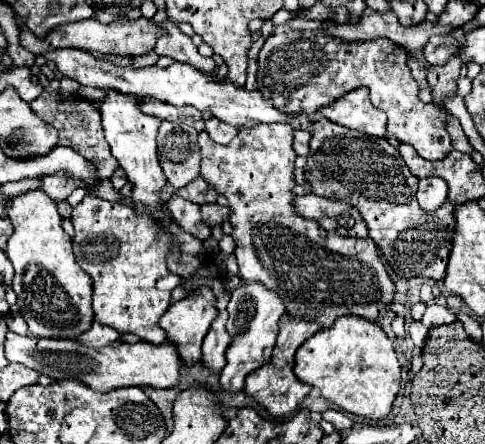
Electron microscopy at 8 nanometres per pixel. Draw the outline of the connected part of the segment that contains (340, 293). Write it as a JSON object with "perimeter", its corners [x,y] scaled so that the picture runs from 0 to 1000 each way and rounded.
{"perimeter":[[[299,223],[291,245],[357,277],[373,268],[406,291],[414,399],[472,453],[485,579],[501,633],[546,637],[584,673],[596,714],[649,723],[666,741],[707,709],[781,723],[802,700],[819,655],[781,583],[777,552],[736,556],[744,538],[674,525],[654,493],[629,493],[604,475],[612,345],[604,340],[604,291],[596,282],[501,286],[472,327],[452,327],[423,304],[423,268],[402,241],[365,245],[324,223]]]}

